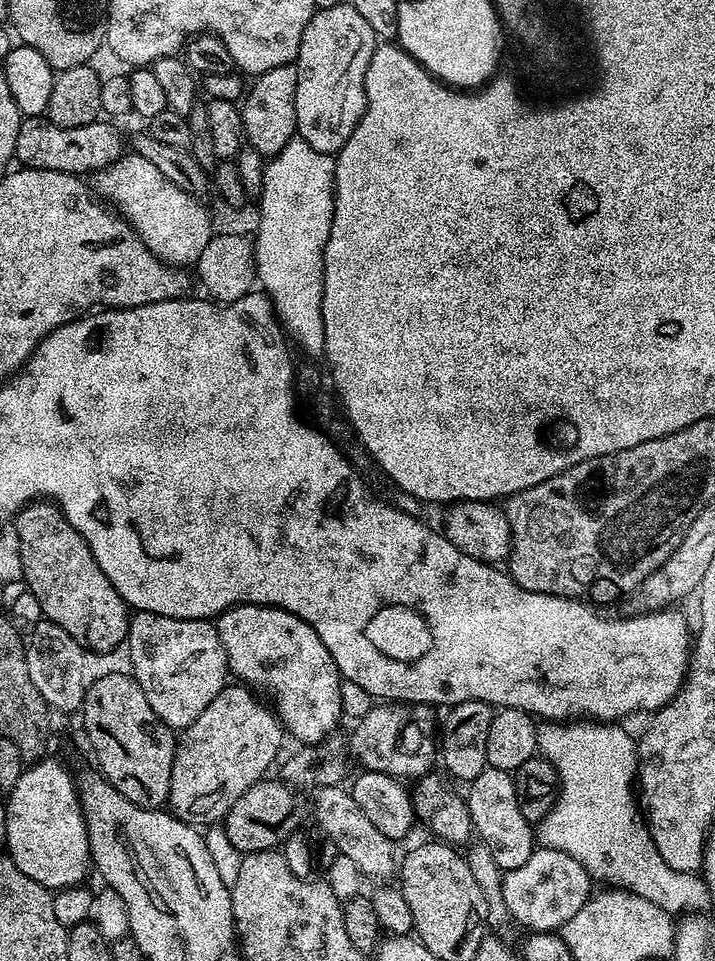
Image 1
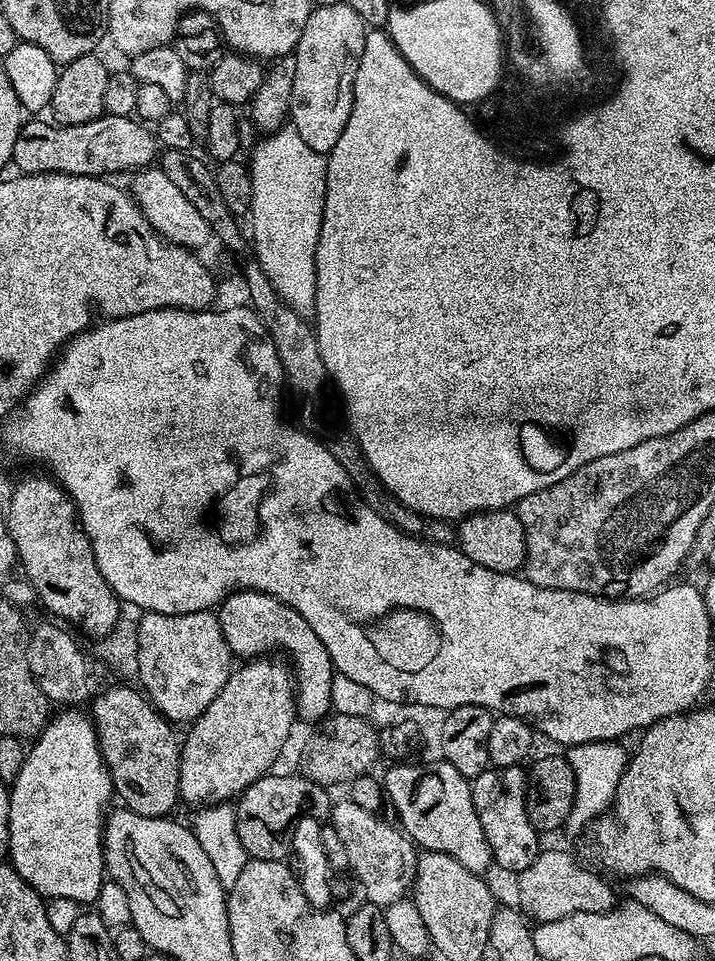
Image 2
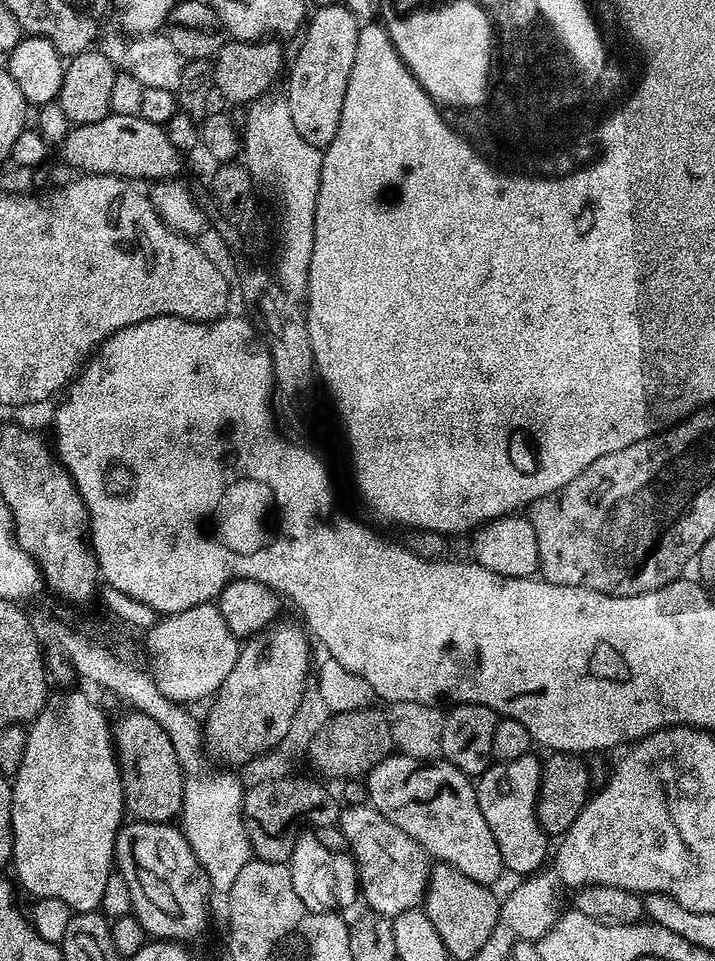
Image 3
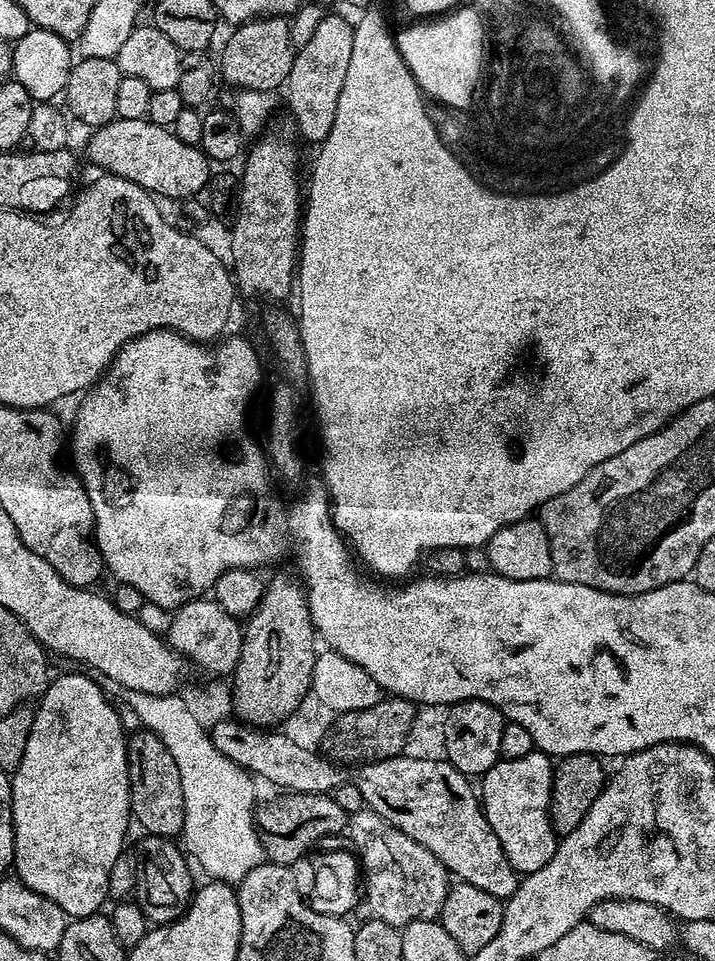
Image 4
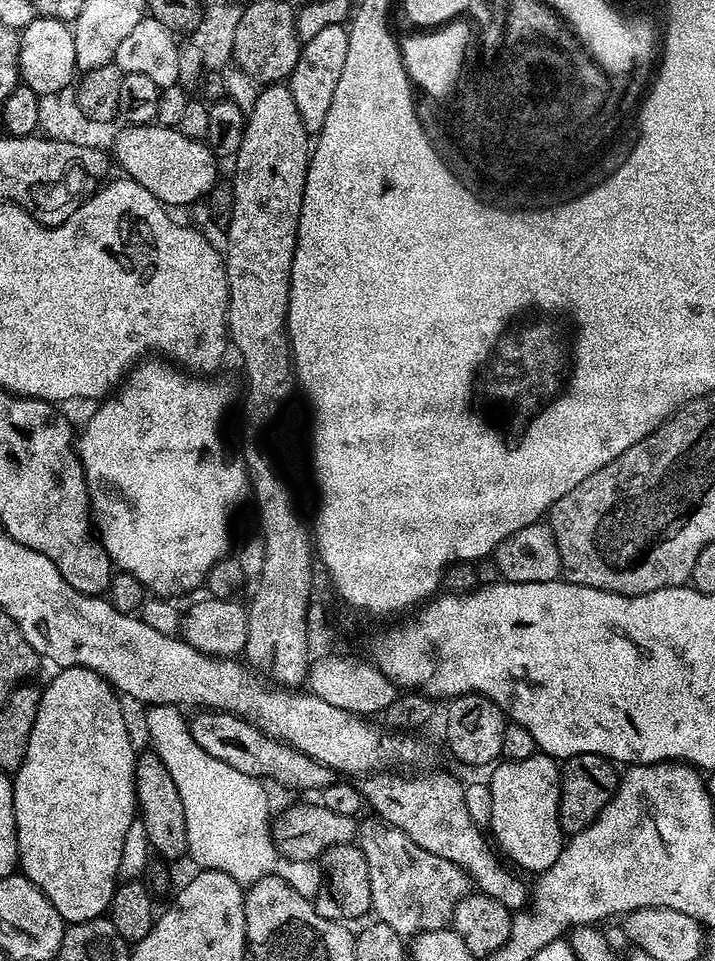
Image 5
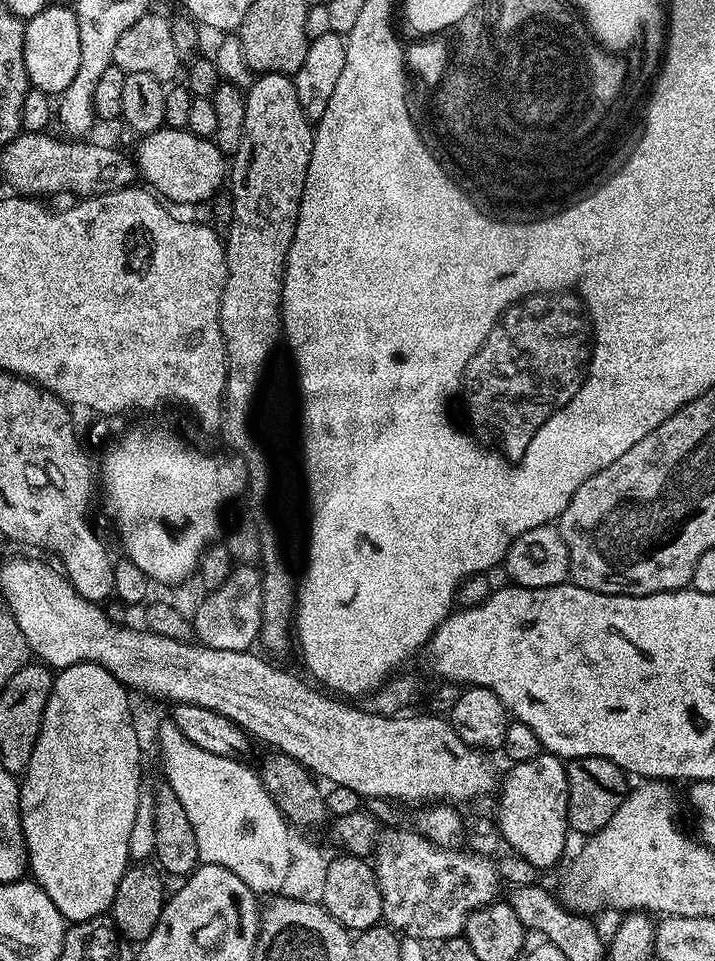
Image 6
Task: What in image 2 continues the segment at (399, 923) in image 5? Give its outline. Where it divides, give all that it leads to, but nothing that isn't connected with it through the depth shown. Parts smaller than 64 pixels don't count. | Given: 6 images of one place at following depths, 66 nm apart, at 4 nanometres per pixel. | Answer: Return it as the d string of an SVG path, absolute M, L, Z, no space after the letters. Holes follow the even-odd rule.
M337 799L332 805L330 825L336 831L344 856L356 871L356 880L364 887L363 899L370 903L387 906L405 899L416 878L417 845L395 823L387 824L380 816L364 810L350 799Z

